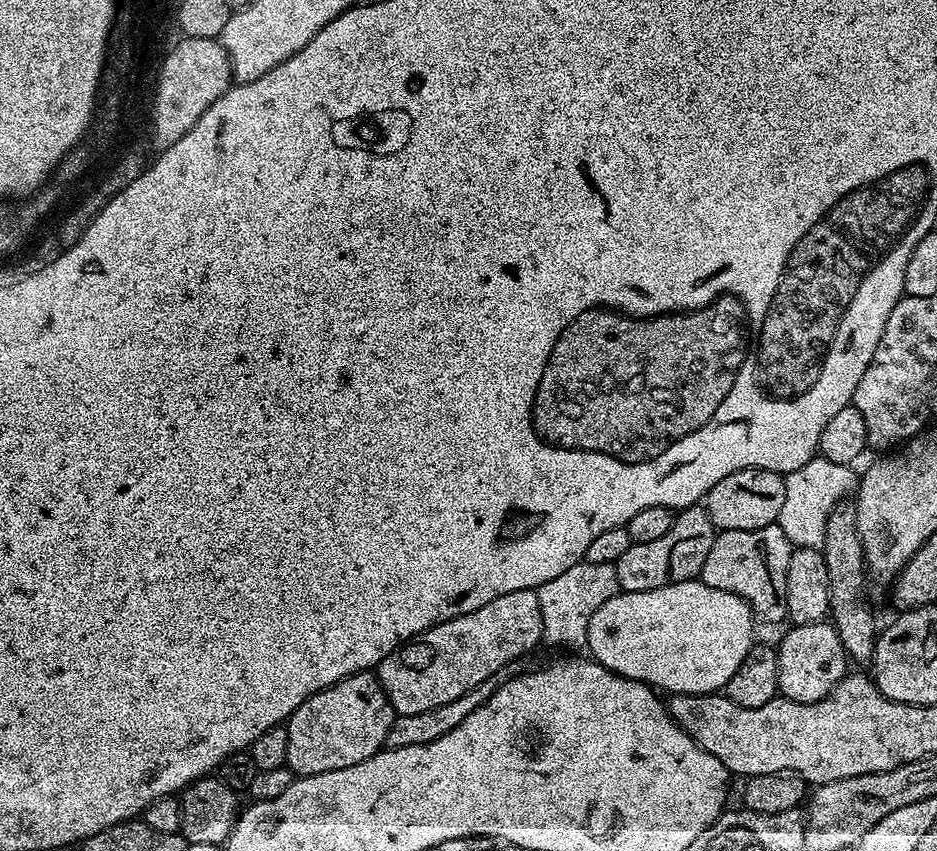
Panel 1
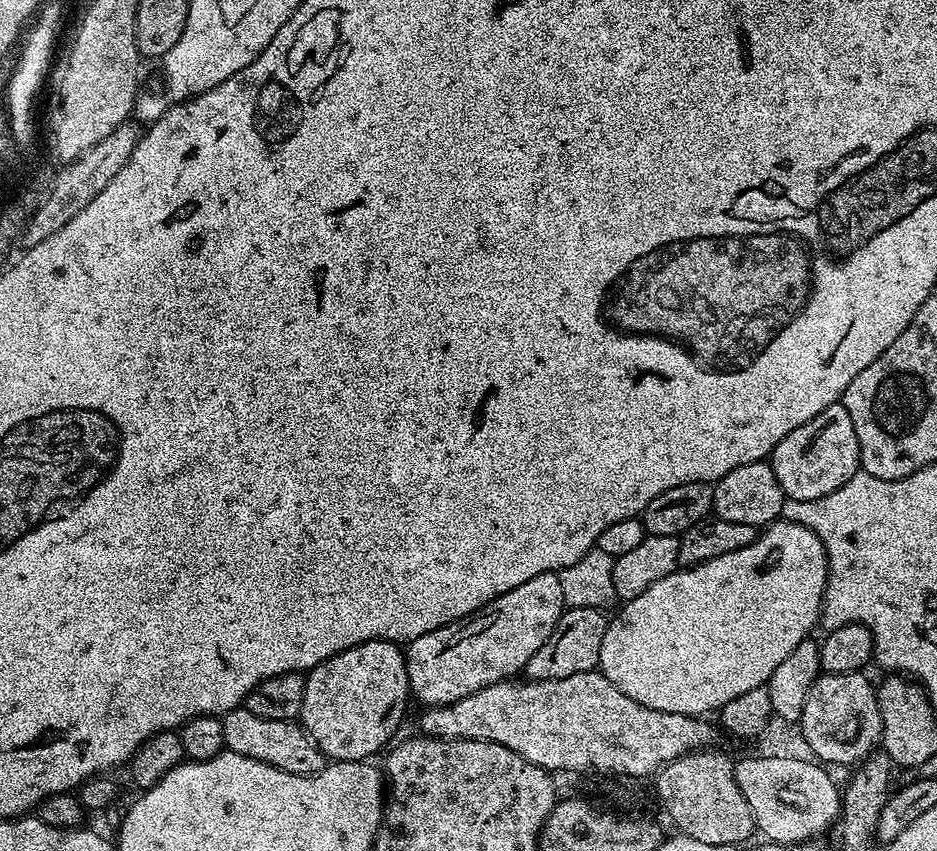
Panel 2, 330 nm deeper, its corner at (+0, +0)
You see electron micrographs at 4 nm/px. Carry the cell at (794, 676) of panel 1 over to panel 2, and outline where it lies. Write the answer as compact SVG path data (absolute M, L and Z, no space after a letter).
M863 671L825 672L816 679L814 686L810 686L810 694L806 694L806 706L802 706L798 727L806 741L810 742L817 761L823 762L825 765L855 766L861 760L866 759L880 744L882 718L876 697L877 685L871 684L864 675Z

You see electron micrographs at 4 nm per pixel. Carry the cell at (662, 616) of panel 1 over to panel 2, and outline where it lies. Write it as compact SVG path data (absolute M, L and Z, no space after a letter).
M781 518L767 525L757 535L756 540L750 542L750 546L742 546L742 550L722 554L704 564L697 564L695 568L680 568L671 572L666 578L658 578L658 582L654 582L654 586L642 590L642 594L638 594L638 598L623 601L622 607L624 609L616 617L613 615L609 619L608 629L602 638L599 671L603 672L606 678L610 678L610 682L614 682L614 686L618 686L618 690L622 690L622 694L634 698L634 702L647 708L666 710L670 714L698 717L708 714L704 712L715 713L723 704L730 702L730 698L738 698L738 694L746 694L746 690L765 687L770 674L774 674L774 670L778 670L779 664L785 658L790 658L790 650L794 650L794 646L803 642L811 633L808 631L812 627L814 629L817 627L827 581L828 559L818 534L814 534L812 528Z

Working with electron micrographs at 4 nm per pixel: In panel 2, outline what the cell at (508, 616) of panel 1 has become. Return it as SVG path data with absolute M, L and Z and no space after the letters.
M554 572L534 574L530 582L514 586L514 590L494 598L472 615L450 622L438 630L430 630L422 634L422 638L407 641L404 661L411 695L415 699L417 696L428 708L444 708L500 680L513 679L517 674L523 673L530 658L534 658L534 654L541 648L542 642L550 638L554 626L558 626L558 618L565 611L559 575Z

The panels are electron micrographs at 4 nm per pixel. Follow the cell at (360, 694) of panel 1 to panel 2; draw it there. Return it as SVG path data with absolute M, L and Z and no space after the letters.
M371 640L334 654L307 673L304 682L306 694L302 694L302 710L298 720L308 737L329 761L368 760L380 747L383 749L393 739L391 736L399 730L400 723L404 720L404 711L408 708L408 700L410 701L404 653L405 649L399 643Z

